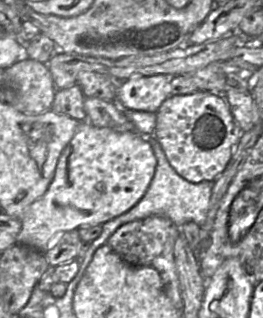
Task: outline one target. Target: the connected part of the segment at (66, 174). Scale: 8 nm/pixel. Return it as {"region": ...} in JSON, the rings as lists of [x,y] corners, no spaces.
{"region":[[[88,120],[82,121],[67,146],[62,151],[54,177],[45,194],[34,201],[21,218],[22,227],[17,243],[43,253],[61,234],[84,226],[103,225],[135,206],[145,195],[155,174],[157,160],[151,147],[151,139],[136,131],[117,132],[99,128]]]}

